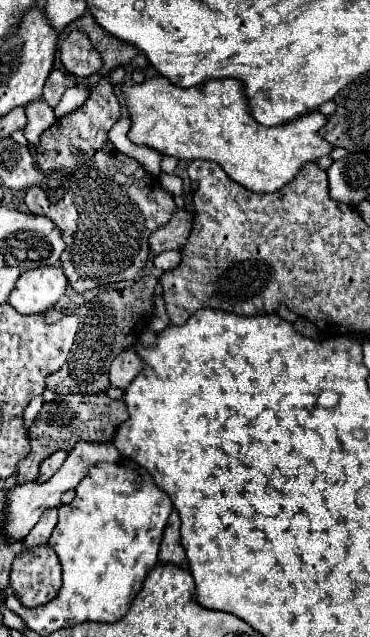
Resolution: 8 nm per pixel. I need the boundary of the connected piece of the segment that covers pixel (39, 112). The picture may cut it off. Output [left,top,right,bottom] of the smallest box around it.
[24,98,56,146]

